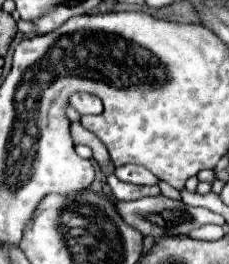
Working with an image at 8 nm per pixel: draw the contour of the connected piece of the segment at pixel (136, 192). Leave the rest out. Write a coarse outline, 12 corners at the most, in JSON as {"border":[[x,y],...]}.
{"border":[[107,176],[117,200],[137,200],[161,194],[157,186],[137,186]]}

